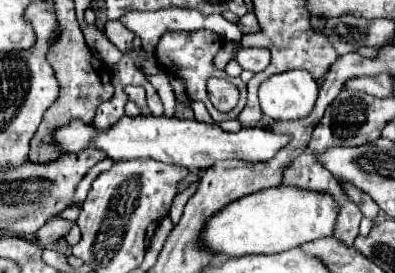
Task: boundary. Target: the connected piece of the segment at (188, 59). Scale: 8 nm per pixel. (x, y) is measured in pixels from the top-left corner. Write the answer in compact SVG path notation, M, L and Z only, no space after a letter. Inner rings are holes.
M206 29L192 31L192 33L186 33L186 31L166 31L166 33L160 37L160 41L158 41L156 49L154 49L154 57L160 62L161 66L166 68L165 70L167 71L176 69L178 75L186 81L186 93L188 93L188 97L190 97L192 101L204 101L208 113L212 115L212 119L214 119L216 123L220 123L220 121L224 121L224 119L234 119L234 117L238 117L238 113L242 111L242 107L244 107L244 103L246 103L246 83L242 83L240 79L232 79L232 83L234 83L234 85L238 87L238 91L240 91L240 101L238 101L238 105L236 105L232 111L222 113L222 111L218 111L218 109L210 103L208 89L206 89L206 81L208 81L210 77L226 79L226 73L224 73L224 71L218 71L218 69L212 67L212 59L214 59L214 55L218 53L218 49L222 47L222 41L224 41L224 39L218 37L218 33L206 31Z

